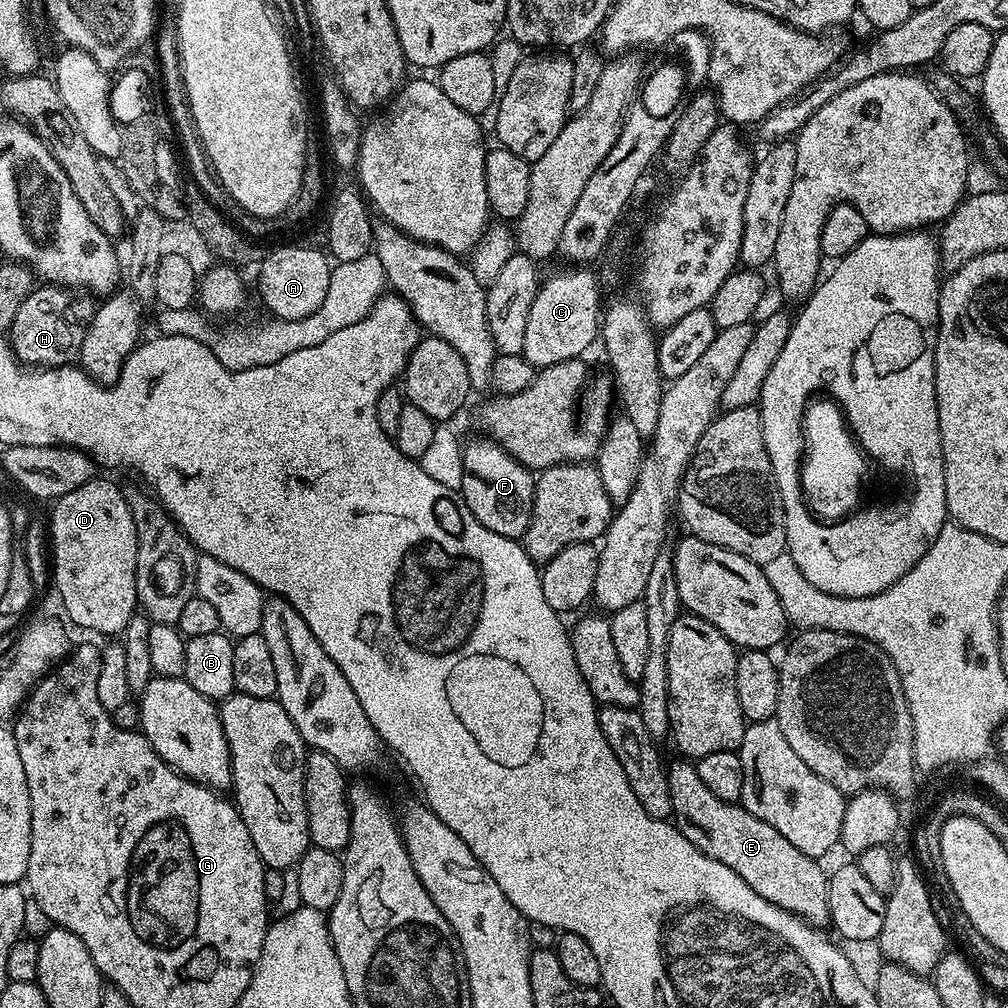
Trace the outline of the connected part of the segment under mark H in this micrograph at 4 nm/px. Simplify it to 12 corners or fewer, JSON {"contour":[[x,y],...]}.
{"contour":[[33,287],[6,333],[25,366],[79,357],[97,305]]}

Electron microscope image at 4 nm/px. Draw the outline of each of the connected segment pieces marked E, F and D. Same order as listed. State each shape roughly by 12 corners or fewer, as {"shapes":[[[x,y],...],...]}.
{"shapes":[[[695,763],[666,768],[676,829],[766,902],[830,921],[829,873],[727,804]],[[496,441],[463,445],[459,493],[494,534],[523,537],[533,473]],[[93,478],[52,508],[64,612],[104,638],[136,602],[127,495]]]}

